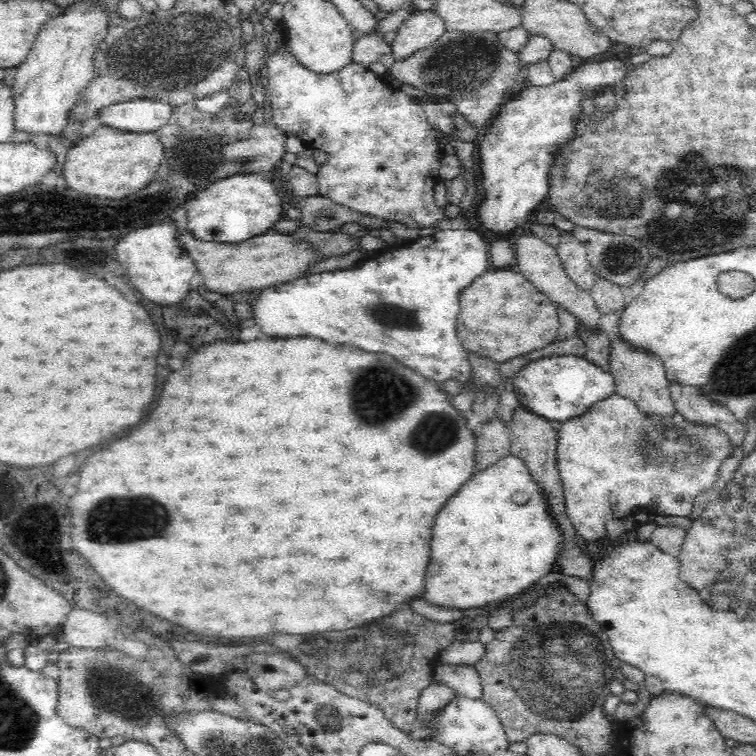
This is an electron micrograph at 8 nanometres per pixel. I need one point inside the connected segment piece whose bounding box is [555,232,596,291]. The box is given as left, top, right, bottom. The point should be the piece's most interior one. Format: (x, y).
(570, 253)

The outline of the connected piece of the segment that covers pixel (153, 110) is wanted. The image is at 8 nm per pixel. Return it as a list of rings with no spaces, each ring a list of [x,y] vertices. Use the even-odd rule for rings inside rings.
[[[134,99],[100,108],[94,118],[104,127],[125,133],[155,133],[170,118],[172,107],[162,101]]]

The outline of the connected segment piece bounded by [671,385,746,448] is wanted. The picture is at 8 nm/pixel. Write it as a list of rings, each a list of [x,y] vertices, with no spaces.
[[[671,385],[671,399],[684,422],[696,427],[720,431],[720,435],[724,435],[725,442],[730,443],[731,448],[741,446],[746,434],[745,424],[726,407],[700,396],[696,387]]]

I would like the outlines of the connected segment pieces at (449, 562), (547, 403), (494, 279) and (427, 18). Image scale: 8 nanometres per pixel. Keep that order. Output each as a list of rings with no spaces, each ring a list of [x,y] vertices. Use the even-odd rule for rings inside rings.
[[[514,455],[499,460],[493,467],[477,472],[442,506],[434,518],[430,538],[430,562],[424,576],[424,598],[432,606],[448,610],[486,608],[490,602],[506,600],[518,594],[540,576],[548,574],[556,556],[557,529],[545,512],[545,502],[532,483],[524,463]],[[516,498],[526,498],[520,506]]]
[[[548,356],[532,360],[516,372],[511,382],[516,402],[525,411],[546,421],[562,422],[580,416],[594,402],[614,393],[610,373],[605,373],[585,358],[575,356]]]
[[[491,268],[460,290],[458,302],[456,334],[468,352],[482,358],[506,362],[538,350],[559,336],[556,307],[516,270]]]
[[[430,9],[412,14],[397,31],[397,36],[391,43],[396,61],[435,44],[440,37],[445,36],[448,28],[440,13]]]

